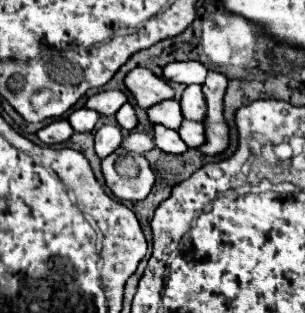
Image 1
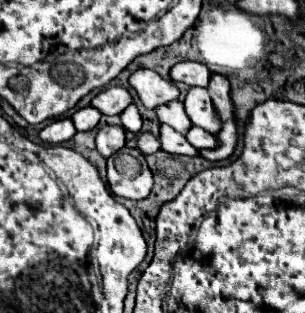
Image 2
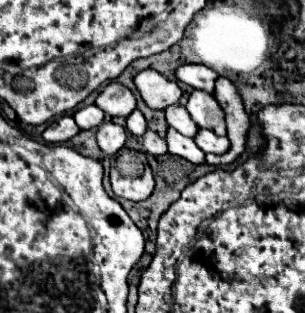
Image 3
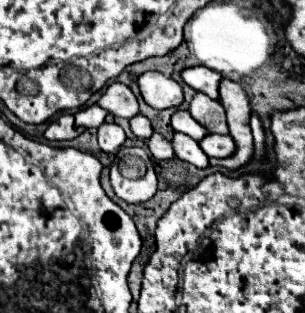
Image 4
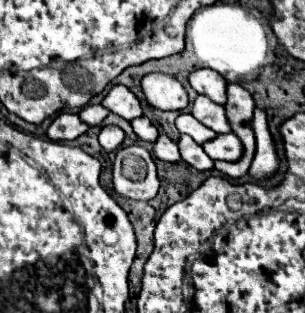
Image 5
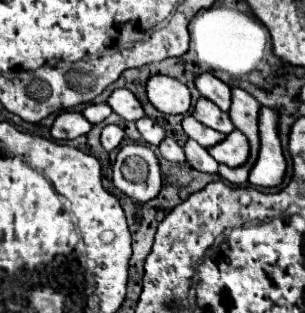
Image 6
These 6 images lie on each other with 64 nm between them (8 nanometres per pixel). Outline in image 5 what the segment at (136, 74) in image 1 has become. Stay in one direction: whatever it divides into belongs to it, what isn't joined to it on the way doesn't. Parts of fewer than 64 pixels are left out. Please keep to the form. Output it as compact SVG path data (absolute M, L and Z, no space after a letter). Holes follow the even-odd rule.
M148 74L142 78L142 90L150 106L158 110L184 110L188 106L188 94L184 86L168 74Z

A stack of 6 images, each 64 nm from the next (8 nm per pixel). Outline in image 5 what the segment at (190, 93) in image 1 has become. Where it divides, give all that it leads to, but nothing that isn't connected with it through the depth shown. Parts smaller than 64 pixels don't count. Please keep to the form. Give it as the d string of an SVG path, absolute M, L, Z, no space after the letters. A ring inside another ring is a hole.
M198 96L192 104L192 116L202 122L204 126L212 128L218 134L226 134L230 132L230 124L226 120L226 112L222 106L218 106L216 102L208 100L206 96Z

